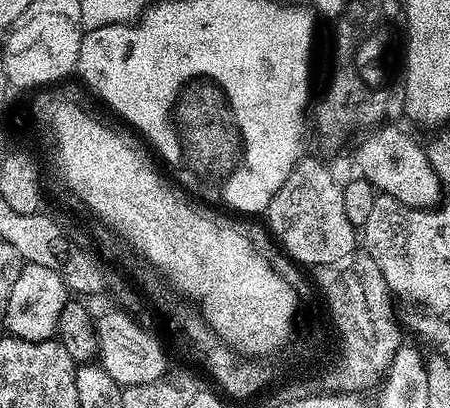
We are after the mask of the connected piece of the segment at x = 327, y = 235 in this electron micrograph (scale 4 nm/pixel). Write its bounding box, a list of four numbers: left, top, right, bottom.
[265,158,357,267]

